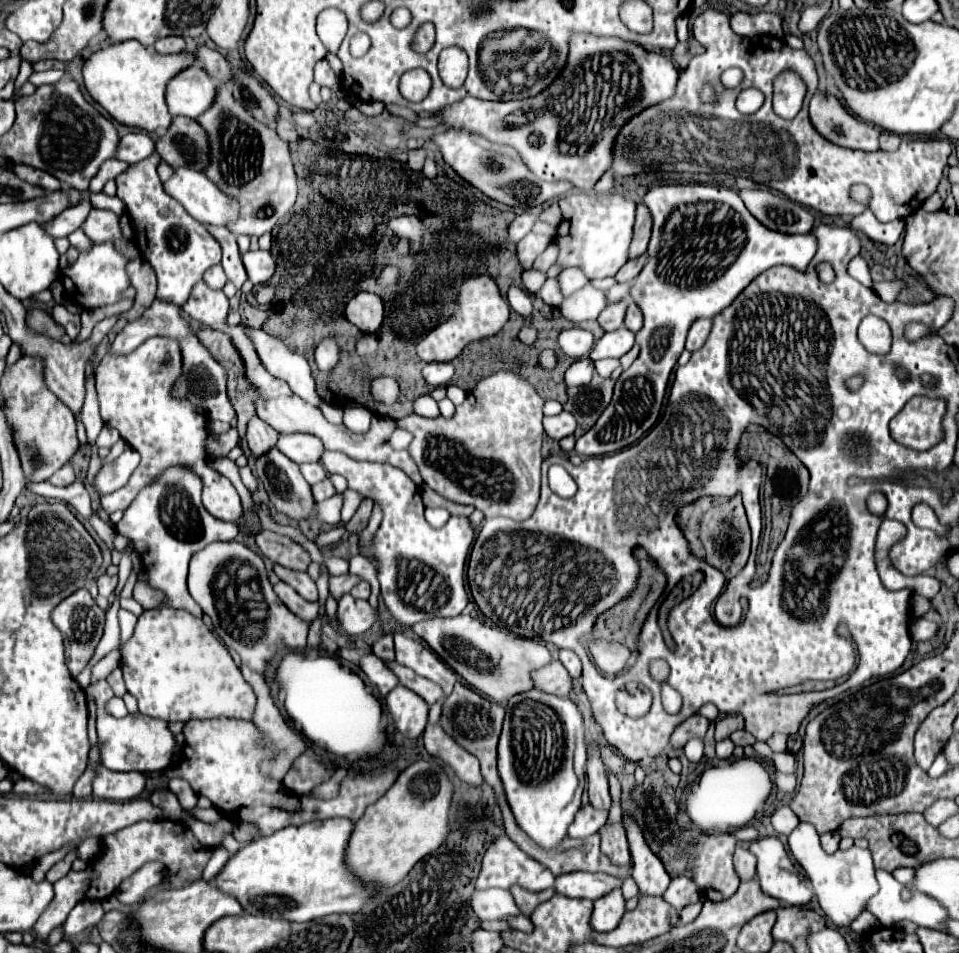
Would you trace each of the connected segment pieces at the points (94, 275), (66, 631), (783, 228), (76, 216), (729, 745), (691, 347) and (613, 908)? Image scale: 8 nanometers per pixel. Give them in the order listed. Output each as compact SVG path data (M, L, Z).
M113 241L93 243L93 247L81 253L73 265L61 269L61 283L69 299L83 309L97 309L97 307L113 305L123 299L123 291L129 287L127 263L129 259L125 257L123 251L117 249Z
M87 589L75 591L73 595L69 595L67 599L63 599L51 613L51 619L55 623L55 627L61 631L63 641L65 641L65 661L67 661L67 669L71 673L71 677L77 677L87 663L91 661L95 647L101 641L103 635L103 623L105 623L105 611L99 609L99 605L95 603L95 599L89 595Z
M739 189L749 213L765 227L781 233L809 233L813 229L813 215L791 199L777 197L763 189Z
M81 201L75 207L65 209L65 213L57 215L55 221L49 221L49 225L43 225L43 229L53 237L67 237L69 233L73 233L75 229L81 227L81 223L85 221L85 215L91 211L91 203L89 201Z
M723 739L723 741L717 743L717 757L721 761L725 761L725 759L729 759L733 755L733 749L735 749L735 743L731 739Z
M697 319L693 321L693 325L689 327L689 335L687 335L687 351L697 351L699 347L703 347L703 343L707 341L709 333L711 333L711 319Z
M615 889L613 893L607 893L605 897L595 901L595 909L591 915L591 929L597 933L609 933L619 925L623 913L625 913L625 899L621 895L621 889Z

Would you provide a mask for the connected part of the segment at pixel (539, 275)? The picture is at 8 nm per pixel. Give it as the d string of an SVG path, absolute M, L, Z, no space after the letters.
M527 269L523 273L523 283L525 283L525 289L529 293L539 293L539 289L543 287L543 283L547 281L547 273L545 271L537 271L537 269Z

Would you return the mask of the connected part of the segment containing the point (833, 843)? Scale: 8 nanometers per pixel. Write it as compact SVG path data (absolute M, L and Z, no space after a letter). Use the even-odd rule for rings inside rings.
M833 831L833 833L825 833L821 835L821 847L825 853L835 853L839 849L839 833Z

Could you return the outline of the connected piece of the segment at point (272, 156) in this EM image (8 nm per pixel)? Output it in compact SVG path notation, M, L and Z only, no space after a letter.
M225 85L219 87L215 105L197 117L197 123L207 131L211 141L211 165L205 169L205 175L225 193L237 197L241 205L241 219L229 225L229 229L235 235L245 233L249 237L269 233L297 199L297 175L293 171L289 145L279 139L273 129L247 113Z

